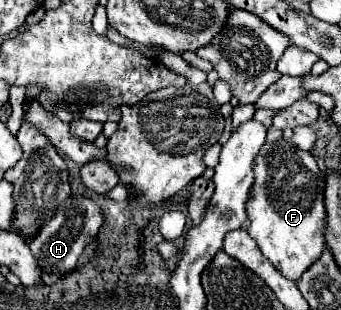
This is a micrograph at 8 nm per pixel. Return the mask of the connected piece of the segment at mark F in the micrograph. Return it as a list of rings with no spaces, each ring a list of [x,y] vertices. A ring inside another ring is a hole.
[[[285,139],[273,143],[273,147],[263,147],[255,157],[253,169],[255,183],[247,201],[247,231],[263,255],[285,277],[297,281],[325,249],[325,173],[317,167],[311,151],[301,151]]]

